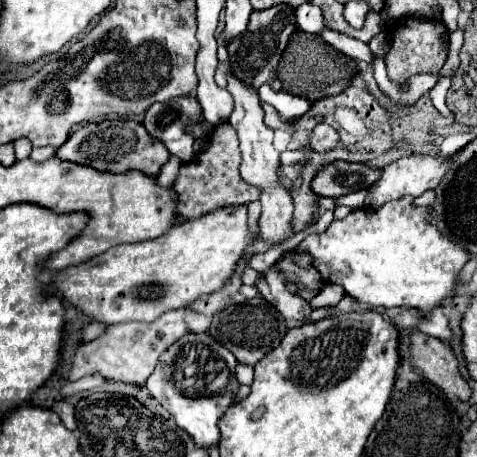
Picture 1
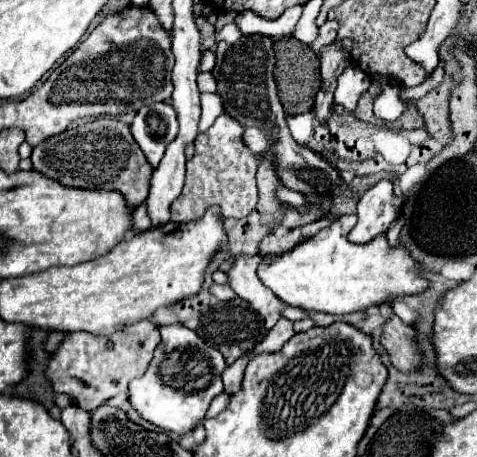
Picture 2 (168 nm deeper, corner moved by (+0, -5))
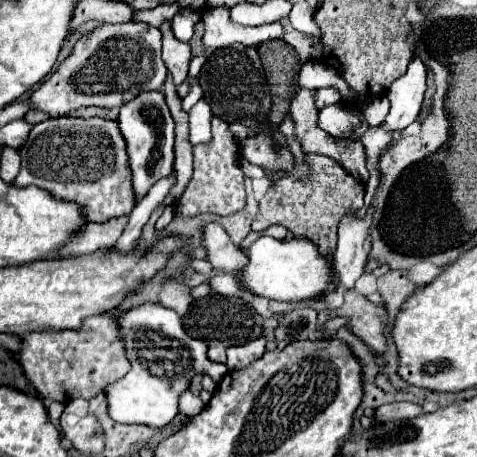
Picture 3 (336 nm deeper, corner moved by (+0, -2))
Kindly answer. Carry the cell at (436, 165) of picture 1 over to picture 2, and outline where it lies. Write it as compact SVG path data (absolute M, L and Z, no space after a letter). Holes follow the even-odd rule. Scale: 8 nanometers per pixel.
M380 179L358 201L358 223L348 239L352 243L368 243L376 235L386 233L400 213L400 203L396 201L394 183L390 179Z

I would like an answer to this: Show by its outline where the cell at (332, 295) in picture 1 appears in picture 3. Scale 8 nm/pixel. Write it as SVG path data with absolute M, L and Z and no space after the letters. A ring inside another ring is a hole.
M224 272L224 274L214 274L212 278L206 280L206 284L210 286L212 294L222 294L222 296L242 296L244 288L240 286L238 278Z

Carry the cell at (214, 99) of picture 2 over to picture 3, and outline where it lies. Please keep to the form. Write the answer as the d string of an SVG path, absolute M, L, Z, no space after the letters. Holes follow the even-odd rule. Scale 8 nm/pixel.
M198 100L192 110L188 112L190 116L190 130L188 130L188 138L190 144L204 144L210 140L210 120L212 120L212 112L210 106L204 100Z

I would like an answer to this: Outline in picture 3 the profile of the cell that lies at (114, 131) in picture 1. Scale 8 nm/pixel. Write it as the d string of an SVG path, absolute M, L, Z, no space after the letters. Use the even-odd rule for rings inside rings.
M72 116L50 118L30 130L26 144L18 152L22 156L22 168L12 182L18 188L38 186L56 200L76 202L84 220L90 222L106 222L132 212L132 172L128 166L126 142L116 122Z

